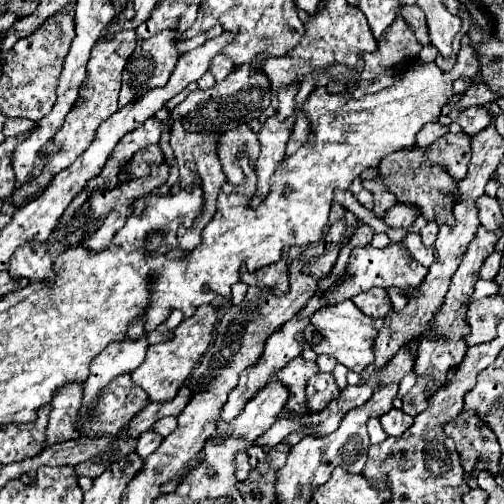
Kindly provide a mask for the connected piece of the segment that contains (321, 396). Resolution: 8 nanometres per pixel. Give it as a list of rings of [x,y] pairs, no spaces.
[[[316,373],[308,383],[306,395],[310,395],[310,401],[308,401],[310,413],[316,413],[340,395],[340,387],[336,385],[336,379],[332,373]]]

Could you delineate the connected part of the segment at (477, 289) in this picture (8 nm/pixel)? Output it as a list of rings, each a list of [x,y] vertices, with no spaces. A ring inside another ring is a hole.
[[[479,279],[474,287],[472,301],[489,297],[498,292],[498,285],[494,281]]]

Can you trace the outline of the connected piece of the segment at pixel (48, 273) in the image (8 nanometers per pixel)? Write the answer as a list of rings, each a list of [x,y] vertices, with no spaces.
[[[30,241],[28,245],[22,245],[18,253],[10,259],[10,277],[14,279],[28,279],[28,281],[40,281],[50,285],[54,281],[52,271],[52,259],[44,243]]]

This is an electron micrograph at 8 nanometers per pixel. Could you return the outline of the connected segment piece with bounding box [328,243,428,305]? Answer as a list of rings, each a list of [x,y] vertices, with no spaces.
[[[390,243],[382,249],[372,249],[372,245],[366,247],[358,247],[352,251],[350,257],[350,265],[348,265],[348,275],[346,279],[340,279],[336,287],[332,287],[328,291],[328,301],[334,305],[338,301],[346,301],[352,299],[354,295],[368,291],[372,287],[398,287],[398,289],[408,289],[408,291],[416,291],[418,285],[424,281],[428,269],[424,265],[420,265],[418,261],[414,261],[414,257],[410,257],[410,251],[404,249],[404,243]]]

